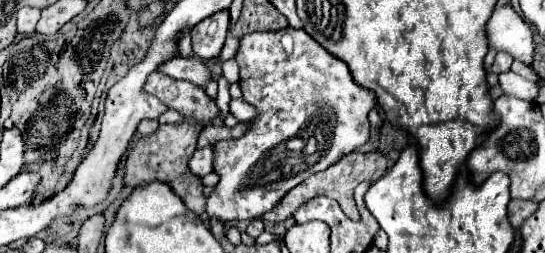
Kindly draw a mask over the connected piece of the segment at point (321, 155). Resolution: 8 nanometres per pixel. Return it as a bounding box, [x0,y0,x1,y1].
[206,27,376,223]

